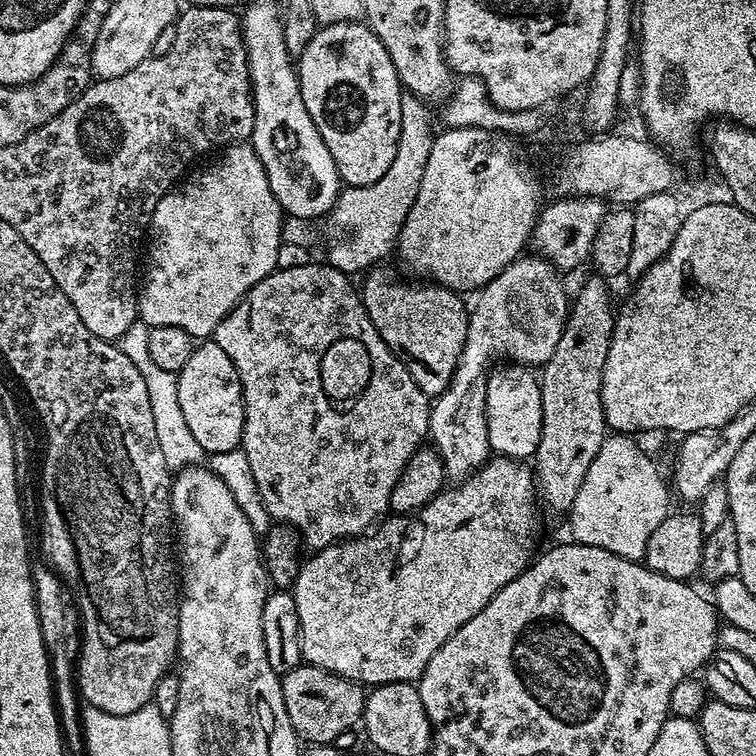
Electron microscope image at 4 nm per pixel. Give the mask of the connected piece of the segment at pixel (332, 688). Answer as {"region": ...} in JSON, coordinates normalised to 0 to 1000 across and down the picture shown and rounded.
{"region":[[[398,876],[389,886],[384,886],[372,898],[373,923],[378,929],[378,944],[384,944],[384,955],[389,960],[393,975],[398,980],[407,979],[409,985],[437,984],[454,967],[470,964],[481,946],[483,911],[468,899],[442,892],[430,884]]]}

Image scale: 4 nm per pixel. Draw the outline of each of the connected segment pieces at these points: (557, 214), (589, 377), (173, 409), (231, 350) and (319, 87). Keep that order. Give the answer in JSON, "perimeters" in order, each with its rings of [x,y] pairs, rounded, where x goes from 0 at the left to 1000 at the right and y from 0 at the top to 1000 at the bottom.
{"perimeters":[[[[787,261],[738,262],[733,270],[721,269],[709,287],[709,296],[704,302],[701,328],[726,345],[737,361],[747,362],[755,354],[776,345],[783,337],[786,310],[791,310],[791,299],[796,294],[802,279],[800,266]]],[[[792,364],[783,366],[755,393],[751,425],[733,468],[717,483],[712,507],[717,521],[717,574],[706,604],[706,639],[713,660],[735,677],[750,679],[780,616],[799,587],[796,489],[810,446],[812,402]]],[[[180,422],[161,442],[156,458],[177,484],[193,500],[193,521],[198,521],[198,542],[204,546],[204,574],[209,574],[209,590],[214,590],[214,601],[220,606],[224,620],[237,622],[250,616],[265,616],[271,612],[272,599],[267,590],[251,574],[251,562],[246,560],[246,552],[241,548],[241,536],[235,533],[234,493],[225,489],[214,489],[214,484],[204,484],[204,474],[198,474],[198,450],[196,447],[196,430],[187,422]]],[[[433,347],[425,349],[392,349],[388,354],[376,354],[377,352],[366,353],[365,358],[360,360],[352,368],[347,368],[347,373],[337,376],[321,394],[307,406],[299,415],[299,421],[294,421],[294,426],[288,426],[283,440],[283,452],[288,458],[294,458],[294,463],[299,463],[299,474],[304,474],[304,479],[310,479],[310,484],[315,489],[315,500],[317,509],[323,517],[323,579],[320,583],[320,595],[325,601],[325,606],[331,606],[331,622],[336,626],[336,638],[341,638],[341,648],[344,656],[349,661],[349,669],[354,676],[356,684],[361,689],[369,690],[372,694],[380,696],[390,701],[399,710],[403,721],[409,720],[409,726],[422,728],[434,725],[438,720],[451,714],[480,709],[488,702],[515,676],[516,653],[521,648],[521,643],[526,638],[526,632],[534,624],[537,611],[542,607],[552,593],[562,586],[566,577],[566,546],[569,544],[569,529],[558,521],[558,516],[553,516],[553,511],[548,505],[548,500],[542,500],[542,489],[537,489],[533,476],[517,466],[511,458],[511,452],[505,452],[505,447],[500,442],[500,437],[495,437],[495,426],[489,426],[487,411],[481,403],[478,388],[464,376],[462,366],[456,361],[450,360],[446,354],[439,353]]],[[[480,30],[437,32],[425,36],[415,50],[410,50],[410,61],[394,77],[394,99],[399,135],[405,135],[405,146],[410,146],[410,156],[415,156],[421,177],[426,177],[426,188],[431,188],[431,198],[437,198],[442,220],[447,220],[451,239],[463,249],[483,249],[499,242],[521,213],[534,127],[521,82],[516,82],[516,71],[511,71],[511,61],[505,61],[492,38]]]]}

